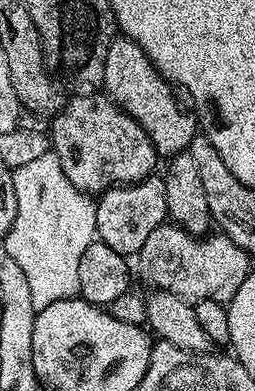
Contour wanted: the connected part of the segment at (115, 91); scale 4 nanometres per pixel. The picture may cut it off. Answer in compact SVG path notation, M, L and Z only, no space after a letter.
M123 36L112 39L106 52L106 72L102 90L115 106L120 106L143 128L146 136L150 136L150 140L156 145L157 155L183 154L197 136L198 119L195 113L188 111L187 114L180 107L173 83L161 76L158 68L154 68L150 56L146 56L146 52L134 40Z

